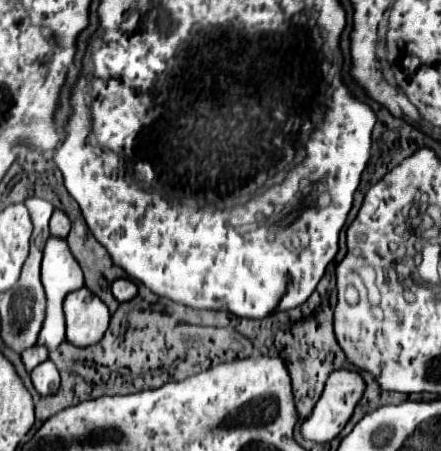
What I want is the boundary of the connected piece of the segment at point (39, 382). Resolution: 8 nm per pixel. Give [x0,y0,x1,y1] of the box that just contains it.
[31,361,59,397]

